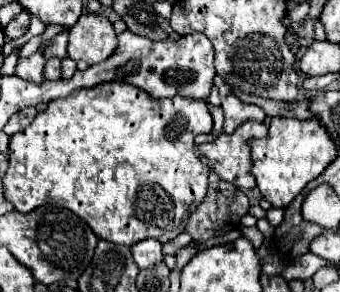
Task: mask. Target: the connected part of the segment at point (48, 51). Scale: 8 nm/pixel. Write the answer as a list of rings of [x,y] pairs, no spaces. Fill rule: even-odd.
[[[60,32],[56,34],[52,40],[50,40],[50,46],[46,46],[42,50],[44,58],[52,58],[52,56],[58,56],[58,58],[66,58],[66,42],[68,42],[68,32]]]

